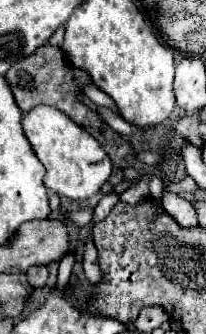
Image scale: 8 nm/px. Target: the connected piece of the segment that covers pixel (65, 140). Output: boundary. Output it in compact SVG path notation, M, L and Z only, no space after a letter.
M39 106L27 112L21 122L37 158L47 168L45 186L51 192L67 196L71 200L87 200L101 190L101 186L111 176L113 164L101 144L85 128L79 128L69 116L63 116L63 112L59 112L57 108L47 106Z

